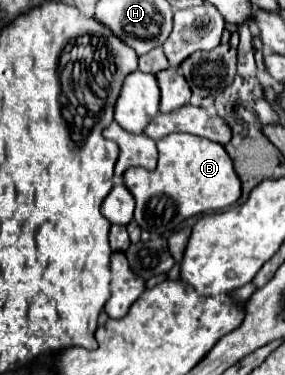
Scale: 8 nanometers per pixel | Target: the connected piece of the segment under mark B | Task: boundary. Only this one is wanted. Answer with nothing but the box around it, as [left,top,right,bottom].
[123,133,241,239]

